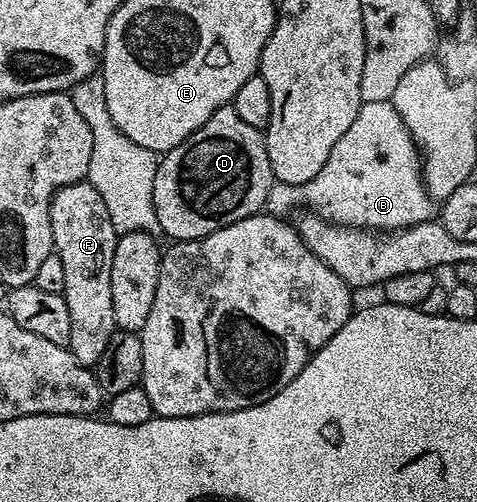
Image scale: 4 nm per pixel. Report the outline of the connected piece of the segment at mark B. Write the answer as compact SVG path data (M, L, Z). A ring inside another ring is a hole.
M392 101L364 102L357 112L357 120L353 120L353 125L346 130L345 136L341 136L341 140L333 144L329 160L325 160L321 172L317 172L313 180L306 184L285 184L276 181L271 183L266 205L270 213L287 216L290 210L298 211L303 208L298 206L306 207L310 213L321 216L327 222L336 222L338 226L357 226L376 232L403 230L407 226L432 221L434 214L431 213L434 210L436 213L437 206L427 194L426 184L423 182L420 148Z

